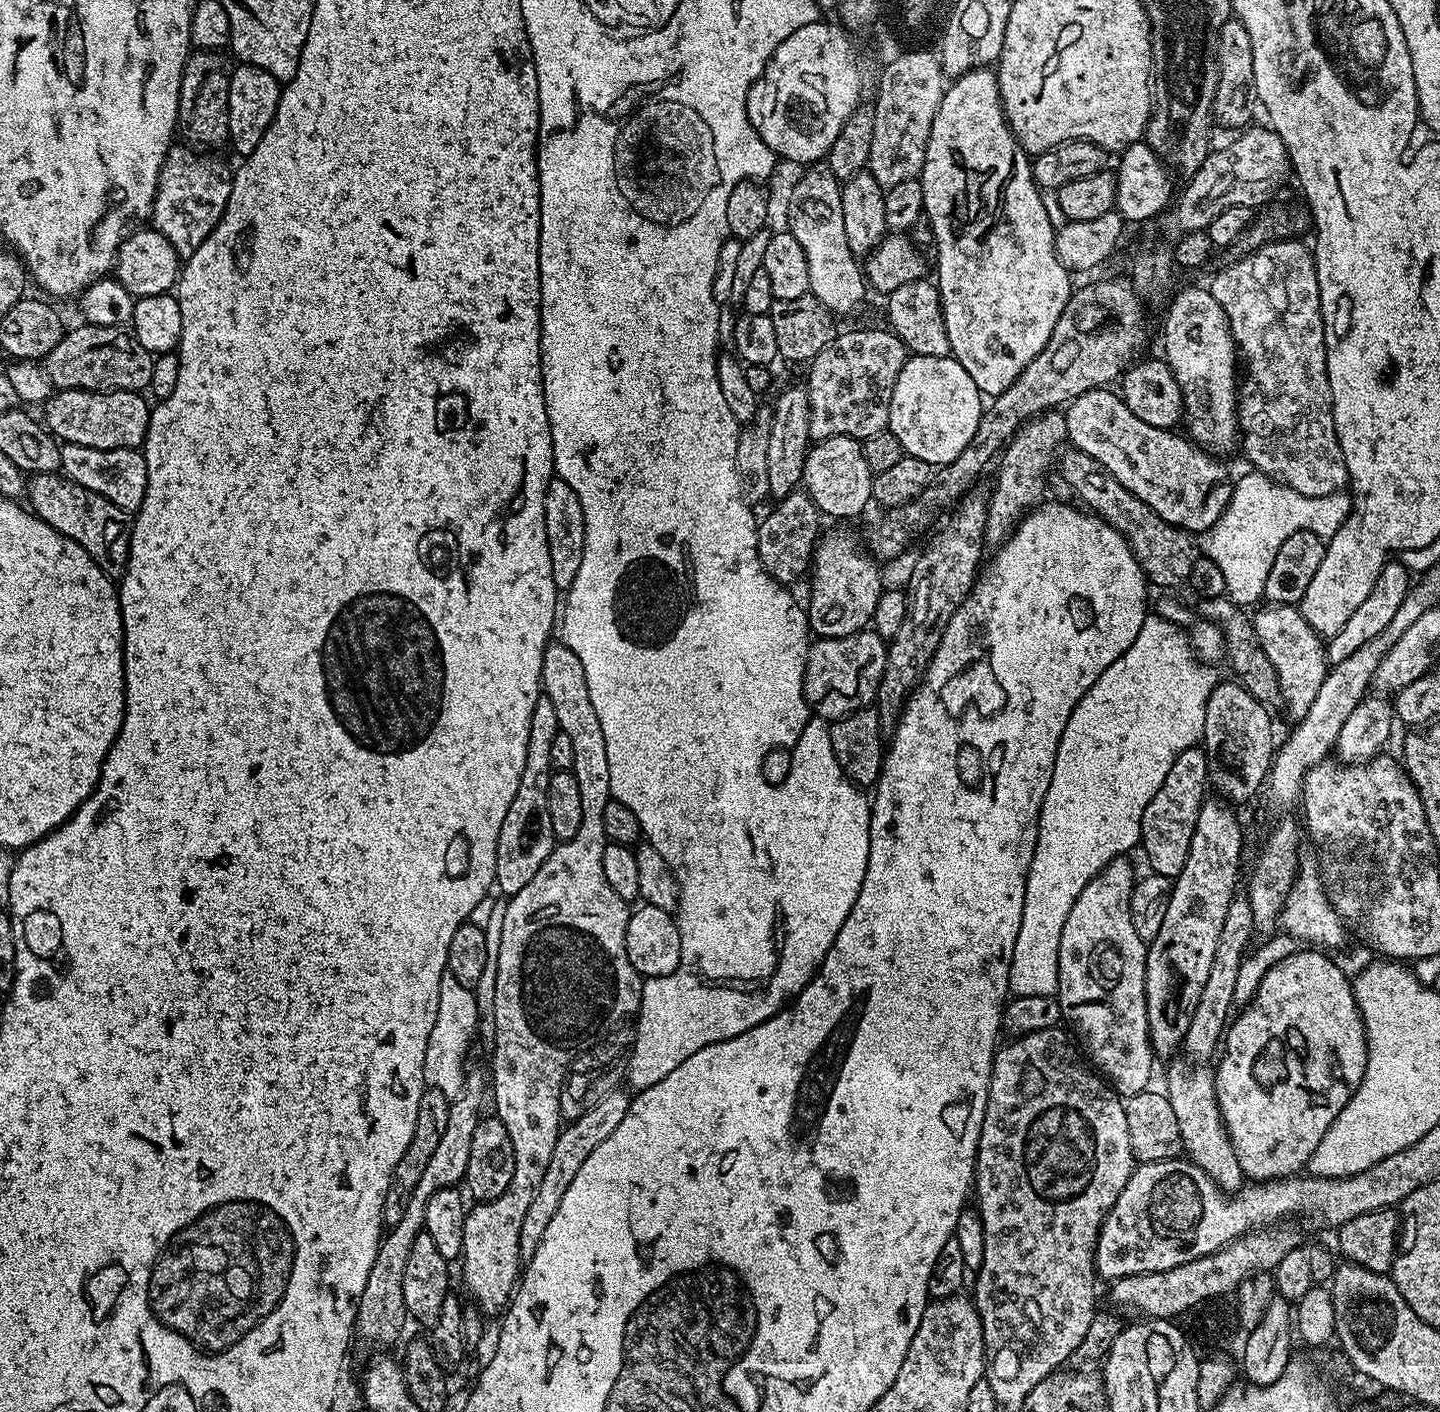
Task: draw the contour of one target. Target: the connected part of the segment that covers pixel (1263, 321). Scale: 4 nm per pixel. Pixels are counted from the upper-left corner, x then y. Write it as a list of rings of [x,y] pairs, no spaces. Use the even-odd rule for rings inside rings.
[[[1280,238],[1275,242],[1269,242],[1261,246],[1257,252],[1251,252],[1248,256],[1242,256],[1233,259],[1232,265],[1229,268],[1224,268],[1216,277],[1213,278],[1212,284],[1210,283],[1210,291],[1212,297],[1218,302],[1218,306],[1224,311],[1226,318],[1228,319],[1228,325],[1232,331],[1232,340],[1236,343],[1238,349],[1239,359],[1242,361],[1248,369],[1243,369],[1242,379],[1238,384],[1238,428],[1242,433],[1242,444],[1244,440],[1244,456],[1249,460],[1251,467],[1257,472],[1261,472],[1263,476],[1269,476],[1271,480],[1277,480],[1279,484],[1285,484],[1291,488],[1299,488],[1301,490],[1307,490],[1310,498],[1322,498],[1323,496],[1329,496],[1335,492],[1343,493],[1345,489],[1349,487],[1350,481],[1348,478],[1348,471],[1346,470],[1346,462],[1344,461],[1344,455],[1342,454],[1342,446],[1338,442],[1338,434],[1336,433],[1336,427],[1334,426],[1334,414],[1332,413],[1332,395],[1330,394],[1330,386],[1328,385],[1328,371],[1326,370],[1326,342],[1324,341],[1324,323],[1322,322],[1322,306],[1320,305],[1320,295],[1318,294],[1318,278],[1316,277],[1316,263],[1312,260],[1312,248],[1309,245],[1304,245],[1305,241],[1300,238]]]

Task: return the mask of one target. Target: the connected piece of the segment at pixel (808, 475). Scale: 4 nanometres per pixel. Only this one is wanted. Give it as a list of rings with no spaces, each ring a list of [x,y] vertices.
[[[831,436],[817,440],[809,447],[802,488],[825,517],[856,516],[867,504],[873,503],[873,475],[870,466],[866,466],[866,454],[861,441],[852,436]]]

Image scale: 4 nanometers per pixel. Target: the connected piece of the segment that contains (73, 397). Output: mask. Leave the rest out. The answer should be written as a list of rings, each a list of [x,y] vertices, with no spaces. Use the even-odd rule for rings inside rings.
[[[62,388],[53,391],[42,405],[43,423],[57,441],[78,446],[90,446],[94,450],[139,449],[146,438],[150,404],[143,400],[140,392],[87,392],[81,388]]]

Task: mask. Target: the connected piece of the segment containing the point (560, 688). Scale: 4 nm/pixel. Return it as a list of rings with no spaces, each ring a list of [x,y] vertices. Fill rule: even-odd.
[[[549,642],[544,648],[542,674],[543,695],[550,698],[558,713],[558,726],[570,740],[573,750],[571,772],[578,778],[578,790],[582,794],[582,826],[578,834],[569,840],[561,840],[552,853],[538,866],[538,874],[518,894],[507,897],[498,916],[500,937],[494,940],[494,1022],[496,1042],[490,1072],[490,1100],[496,1103],[494,1114],[506,1126],[510,1143],[514,1145],[514,1178],[498,1198],[476,1202],[468,1208],[468,1217],[462,1234],[462,1265],[464,1264],[464,1288],[481,1313],[503,1313],[507,1309],[522,1275],[520,1239],[522,1221],[538,1185],[546,1175],[550,1154],[554,1154],[554,1140],[558,1131],[560,1087],[566,1069],[572,1061],[596,1045],[597,1041],[625,1023],[624,1019],[635,1017],[640,1011],[640,999],[644,980],[640,972],[630,966],[626,954],[626,926],[630,915],[629,901],[618,898],[606,882],[602,871],[602,850],[610,842],[606,826],[602,826],[602,814],[606,802],[612,799],[610,790],[610,766],[606,763],[606,742],[602,738],[602,725],[590,703],[590,690],[586,690],[586,674],[582,662],[563,642]]]

